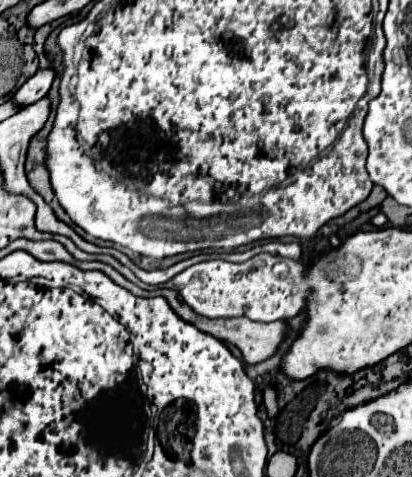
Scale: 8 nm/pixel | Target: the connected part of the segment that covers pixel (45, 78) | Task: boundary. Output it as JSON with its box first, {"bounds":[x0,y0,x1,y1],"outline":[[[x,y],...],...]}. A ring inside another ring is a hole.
{"bounds":[12,68,56,106],"outline":[[[50,68],[38,70],[30,80],[26,80],[22,84],[20,90],[16,90],[16,94],[12,96],[14,102],[18,106],[28,106],[28,104],[38,102],[38,98],[44,98],[48,94],[54,78],[56,78],[56,72],[54,70],[50,70]]]}

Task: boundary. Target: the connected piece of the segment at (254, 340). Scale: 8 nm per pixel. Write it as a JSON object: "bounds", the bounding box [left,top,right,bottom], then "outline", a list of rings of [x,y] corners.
{"bounds":[182,308,286,364],"outline":[[[190,308],[190,318],[182,318],[182,320],[194,324],[204,334],[210,334],[222,342],[234,344],[242,352],[246,364],[258,364],[270,358],[286,334],[284,322],[260,324],[246,318],[210,320],[210,318],[198,316],[192,308]]]}

